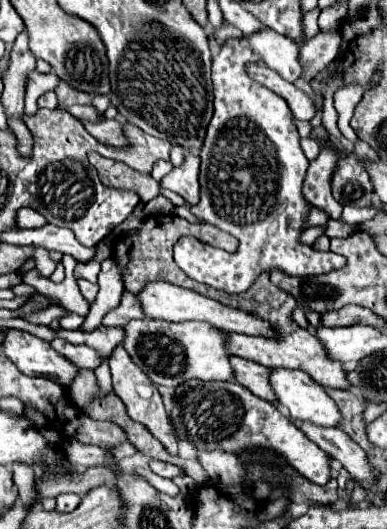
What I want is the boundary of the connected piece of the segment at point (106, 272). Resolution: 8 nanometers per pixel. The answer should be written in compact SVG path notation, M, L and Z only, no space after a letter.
M107 258L101 264L101 272L99 272L99 294L97 300L93 302L93 310L89 312L89 316L85 318L83 326L79 330L95 330L105 312L109 312L111 308L117 308L117 304L121 302L121 294L123 294L123 284L121 284L121 276L117 272L117 266L113 264L113 258Z

